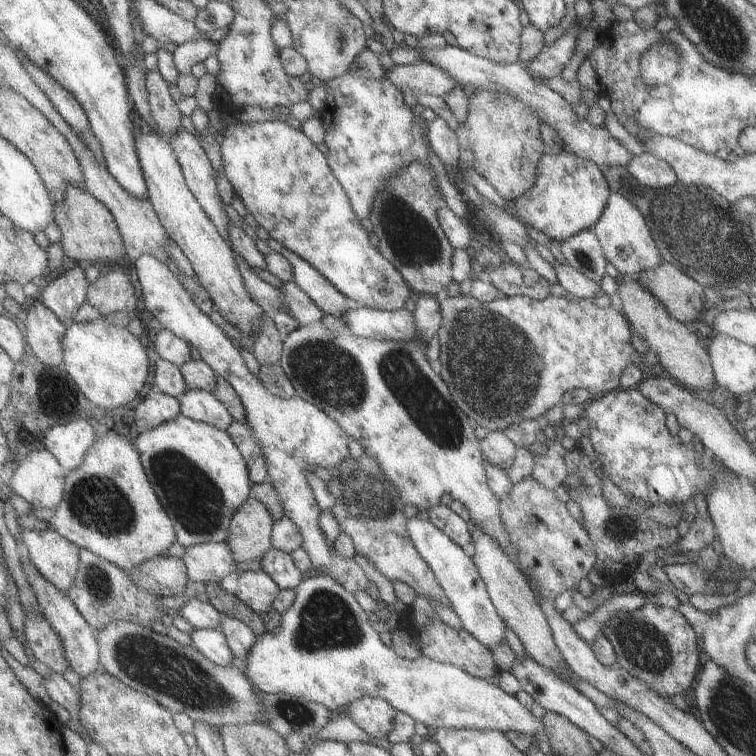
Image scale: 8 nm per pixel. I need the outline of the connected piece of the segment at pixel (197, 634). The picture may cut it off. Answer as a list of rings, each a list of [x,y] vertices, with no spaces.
[[[194,629],[189,645],[218,666],[230,666],[234,656],[219,629]]]

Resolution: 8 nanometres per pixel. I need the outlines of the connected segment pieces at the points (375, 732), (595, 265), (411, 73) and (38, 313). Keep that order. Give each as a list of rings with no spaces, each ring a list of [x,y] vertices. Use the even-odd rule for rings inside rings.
[[[362,697],[346,707],[346,715],[366,734],[379,739],[392,731],[396,710],[379,697]]]
[[[591,229],[582,230],[571,238],[565,239],[561,246],[562,256],[568,265],[588,280],[600,283],[606,273],[606,262],[602,256],[600,242]]]
[[[423,61],[406,66],[395,65],[386,71],[386,81],[404,91],[415,90],[436,97],[443,97],[458,86],[458,80],[454,80],[442,68]]]
[[[38,299],[29,308],[26,325],[25,342],[30,346],[34,357],[52,368],[64,367],[64,350],[62,340],[68,325],[62,324],[54,312],[50,312]]]

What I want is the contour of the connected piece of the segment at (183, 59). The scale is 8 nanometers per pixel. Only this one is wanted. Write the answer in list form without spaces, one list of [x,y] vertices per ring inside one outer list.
[[[204,33],[200,38],[194,38],[190,42],[178,45],[172,53],[172,61],[176,71],[180,74],[191,72],[192,66],[204,62],[206,58],[217,53],[219,44],[214,44],[212,38],[208,40]]]

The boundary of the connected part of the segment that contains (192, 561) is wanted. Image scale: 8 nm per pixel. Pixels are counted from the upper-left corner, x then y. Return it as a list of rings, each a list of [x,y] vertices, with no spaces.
[[[226,542],[202,543],[186,549],[182,559],[189,580],[194,582],[219,583],[236,572],[236,560]]]

